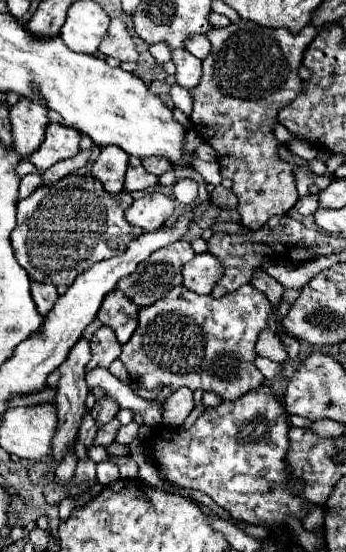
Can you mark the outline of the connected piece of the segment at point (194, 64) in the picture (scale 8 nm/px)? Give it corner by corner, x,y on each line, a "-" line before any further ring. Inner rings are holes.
184,48
174,50
172,52
172,62
176,64
176,84
192,90
194,86
198,86
200,78
202,78
202,62
198,58
194,58
192,54
188,54

